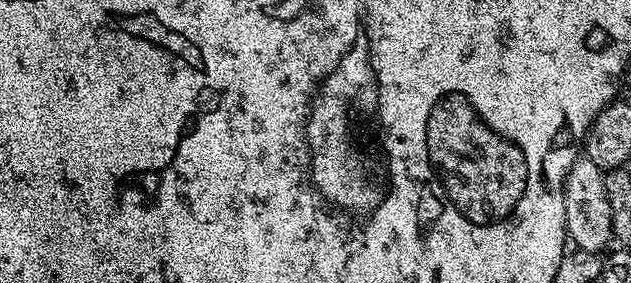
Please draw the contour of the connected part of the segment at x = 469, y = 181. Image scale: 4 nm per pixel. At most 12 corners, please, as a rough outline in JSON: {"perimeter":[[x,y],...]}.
{"perimeter":[[466,90],[430,118],[434,162],[474,220],[514,214],[530,158]]}

